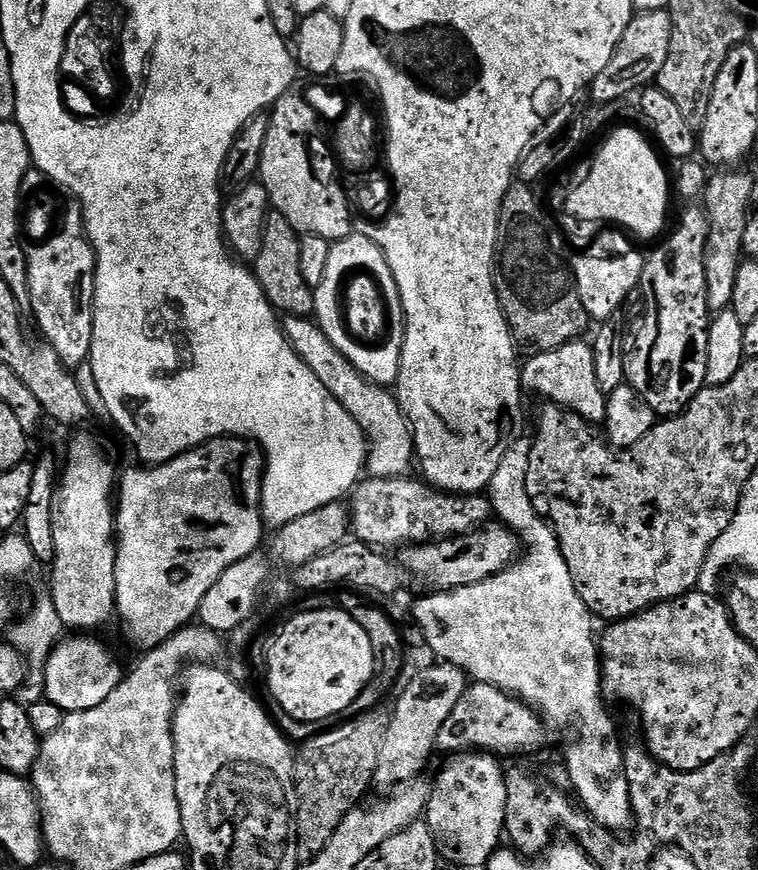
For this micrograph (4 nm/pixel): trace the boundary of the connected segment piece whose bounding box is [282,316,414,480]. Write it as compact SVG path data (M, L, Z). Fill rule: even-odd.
M289 316L283 321L282 329L289 346L298 354L310 370L330 390L330 394L363 430L366 437L366 472L374 480L399 480L407 477L414 468L414 437L408 419L391 391L365 379L344 356L330 346L330 338L312 318Z

